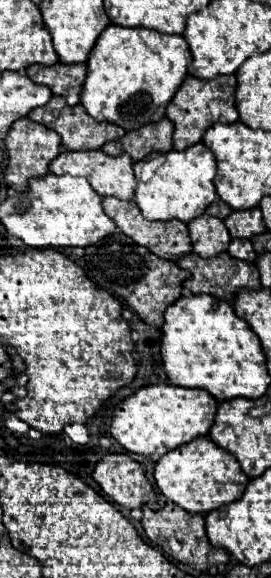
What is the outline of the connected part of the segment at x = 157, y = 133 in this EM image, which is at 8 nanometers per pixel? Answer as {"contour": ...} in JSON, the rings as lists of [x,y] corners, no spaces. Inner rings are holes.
{"contour":[[[163,118],[159,122],[145,124],[137,130],[129,130],[123,138],[119,138],[115,142],[107,142],[101,150],[105,154],[113,154],[113,156],[127,152],[135,162],[139,162],[151,152],[171,150],[173,148],[171,136],[173,136],[173,124],[171,124],[171,120]]]}

